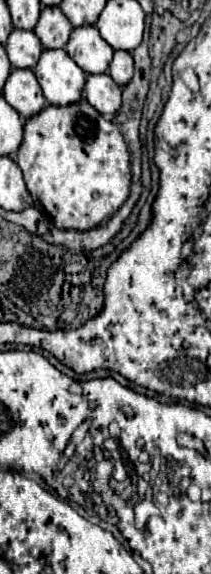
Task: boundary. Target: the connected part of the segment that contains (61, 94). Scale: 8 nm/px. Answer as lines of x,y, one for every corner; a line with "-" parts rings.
45,49
33,67
33,73
51,105
69,105
83,99
85,71
65,49

